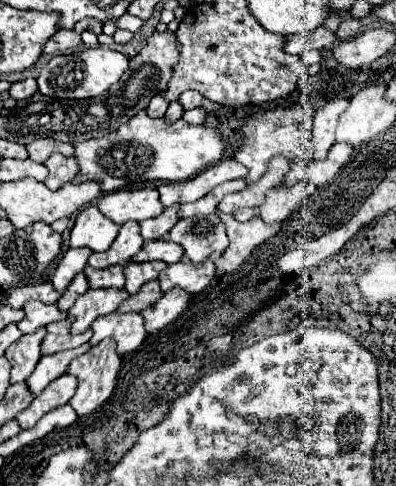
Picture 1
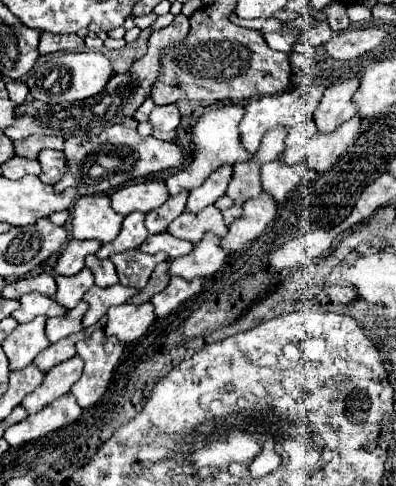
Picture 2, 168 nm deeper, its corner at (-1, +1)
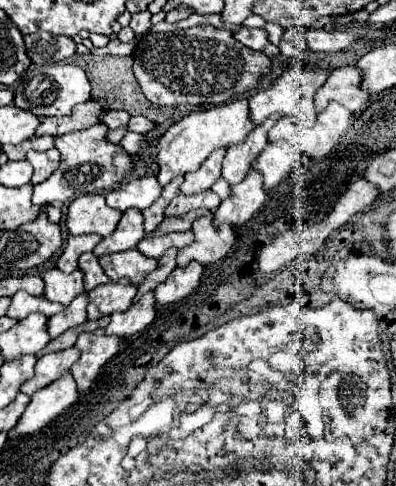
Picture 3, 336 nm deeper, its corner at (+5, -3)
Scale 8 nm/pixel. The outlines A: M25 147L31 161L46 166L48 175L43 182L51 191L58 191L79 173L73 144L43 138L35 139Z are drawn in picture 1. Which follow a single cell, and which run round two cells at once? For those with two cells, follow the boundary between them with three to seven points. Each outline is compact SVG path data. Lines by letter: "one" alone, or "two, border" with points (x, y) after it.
A: two, border (74, 156), (65, 156), (60, 152), (53, 152), (43, 163)

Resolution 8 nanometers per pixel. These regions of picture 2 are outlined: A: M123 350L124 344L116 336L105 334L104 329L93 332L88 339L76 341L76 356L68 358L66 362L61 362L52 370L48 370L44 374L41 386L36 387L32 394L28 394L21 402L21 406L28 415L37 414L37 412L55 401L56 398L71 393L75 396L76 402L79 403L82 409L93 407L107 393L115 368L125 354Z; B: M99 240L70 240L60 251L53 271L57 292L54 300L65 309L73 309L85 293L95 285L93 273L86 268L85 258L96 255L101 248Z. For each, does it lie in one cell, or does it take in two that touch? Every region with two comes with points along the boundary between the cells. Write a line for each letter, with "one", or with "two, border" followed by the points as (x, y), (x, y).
A: two, border (76, 355), (79, 356), (83, 366), (81, 374), (72, 384), (70, 392)
B: two, border (85, 267), (73, 275), (54, 275)

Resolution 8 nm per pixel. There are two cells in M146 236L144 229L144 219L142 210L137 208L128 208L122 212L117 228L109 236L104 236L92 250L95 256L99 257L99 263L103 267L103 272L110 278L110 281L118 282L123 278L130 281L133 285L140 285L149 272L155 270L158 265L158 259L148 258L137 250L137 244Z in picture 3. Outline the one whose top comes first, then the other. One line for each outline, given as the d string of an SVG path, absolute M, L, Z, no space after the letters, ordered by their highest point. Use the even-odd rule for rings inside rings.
M128 208L122 212L117 228L109 236L104 236L92 250L95 256L105 256L114 252L124 252L137 247L139 241L146 236L142 210Z
M135 247L124 252L100 256L99 263L110 281L118 282L126 278L133 285L140 285L147 274L157 268L158 259L144 256Z

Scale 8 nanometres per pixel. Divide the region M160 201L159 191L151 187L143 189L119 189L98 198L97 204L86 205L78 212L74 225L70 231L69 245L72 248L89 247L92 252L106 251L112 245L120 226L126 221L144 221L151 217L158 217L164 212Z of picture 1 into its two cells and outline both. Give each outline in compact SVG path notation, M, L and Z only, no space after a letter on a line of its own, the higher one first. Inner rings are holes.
M151 187L143 189L119 189L98 198L97 207L108 219L121 226L126 221L144 221L164 212L159 191Z
M87 204L77 214L70 231L70 247L89 247L92 252L106 251L118 236L120 226L102 214L97 204Z

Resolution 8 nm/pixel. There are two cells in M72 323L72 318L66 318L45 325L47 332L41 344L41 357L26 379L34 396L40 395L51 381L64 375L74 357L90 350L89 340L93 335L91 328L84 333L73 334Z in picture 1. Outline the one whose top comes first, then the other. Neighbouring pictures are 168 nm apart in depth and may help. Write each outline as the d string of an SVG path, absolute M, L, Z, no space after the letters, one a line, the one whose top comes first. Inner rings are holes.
M66 318L45 325L47 332L42 340L41 356L74 349L83 343L89 342L93 335L91 328L88 328L84 333L73 334L73 332L71 332L72 323L72 318Z
M86 342L74 349L58 351L50 355L40 357L34 370L30 372L26 384L34 396L40 395L47 385L67 372L68 366L78 354L84 354L90 350L90 343Z

